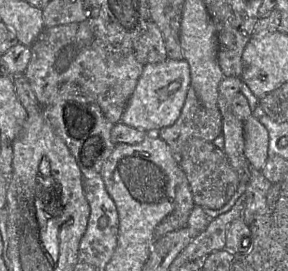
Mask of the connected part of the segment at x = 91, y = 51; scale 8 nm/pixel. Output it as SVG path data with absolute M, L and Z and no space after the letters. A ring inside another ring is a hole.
M87 21L45 27L30 48L31 59L23 74L29 80L41 106L51 103L61 84L72 82L100 107L110 122L114 125L121 122L144 68L144 65L136 60L134 53L130 53L115 65L108 65L105 50Z

